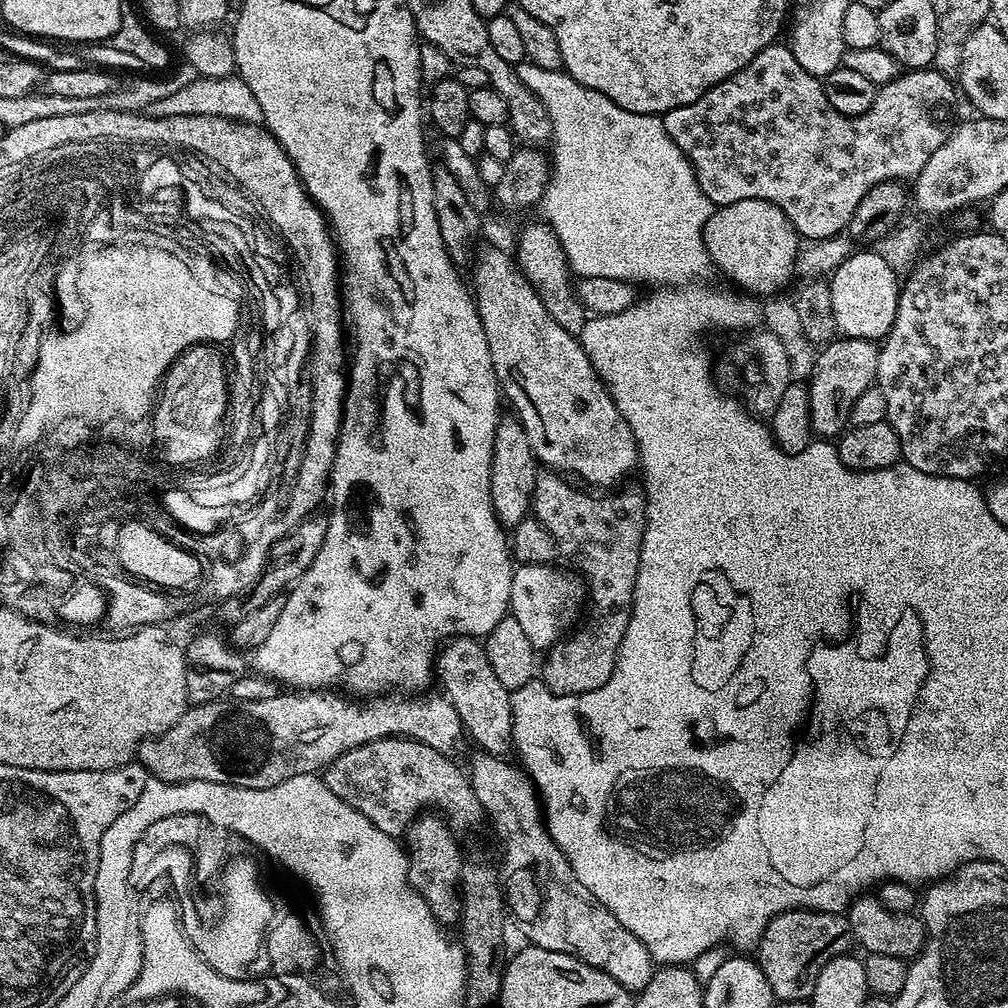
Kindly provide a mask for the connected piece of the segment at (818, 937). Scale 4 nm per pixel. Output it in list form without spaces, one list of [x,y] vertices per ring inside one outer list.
[[[791,908],[772,917],[760,935],[758,963],[776,1000],[807,1000],[818,982],[818,974],[826,962],[845,955],[853,946],[851,923],[840,910],[819,908]]]

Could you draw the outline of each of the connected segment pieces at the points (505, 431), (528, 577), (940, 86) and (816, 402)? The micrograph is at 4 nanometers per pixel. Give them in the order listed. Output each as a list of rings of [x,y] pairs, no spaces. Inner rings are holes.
[[[501,415],[494,430],[494,450],[490,462],[490,500],[496,521],[505,530],[513,530],[530,516],[532,495],[538,475],[538,461],[526,430],[515,415]]]
[[[552,564],[519,565],[512,574],[509,609],[537,650],[551,648],[575,625],[574,620],[588,596],[587,585],[581,575],[554,567]]]
[[[780,43],[769,44],[742,70],[718,82],[693,104],[663,113],[662,119],[666,132],[692,164],[698,186],[702,186],[702,192],[713,206],[739,200],[765,200],[778,205],[805,241],[825,240],[847,229],[854,210],[858,210],[858,202],[878,182],[915,181],[930,154],[945,144],[954,131],[954,84],[932,66],[904,70],[888,84],[877,87],[874,102],[866,114],[838,114],[830,106],[830,98],[826,98],[821,77],[802,70],[791,47]]]
[[[833,338],[819,352],[820,357],[812,368],[812,377],[806,380],[812,431],[817,437],[836,438],[845,431],[854,410],[854,402],[858,402],[865,390],[876,384],[880,344],[874,340]]]

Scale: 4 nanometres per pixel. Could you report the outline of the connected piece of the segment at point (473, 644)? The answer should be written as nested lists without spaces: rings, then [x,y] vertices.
[[[453,637],[449,639],[437,653],[434,670],[438,684],[442,687],[443,695],[448,697],[449,702],[454,706],[458,718],[464,724],[464,731],[477,744],[477,749],[483,750],[489,756],[507,757],[513,751],[512,742],[512,697],[510,690],[502,686],[495,677],[494,670],[490,667],[489,659],[486,658],[483,645],[475,637]]]

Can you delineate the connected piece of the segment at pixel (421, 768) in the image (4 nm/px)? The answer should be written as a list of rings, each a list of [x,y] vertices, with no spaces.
[[[387,736],[384,740],[372,740],[369,744],[343,752],[339,758],[323,769],[322,779],[329,790],[338,794],[338,798],[342,798],[342,802],[346,802],[354,810],[361,812],[370,822],[374,822],[378,830],[396,838],[399,837],[399,832],[401,835],[408,825],[421,815],[420,800],[428,800],[428,768],[440,768],[440,772],[444,772],[444,768],[448,768],[448,759],[445,753],[417,740]]]

